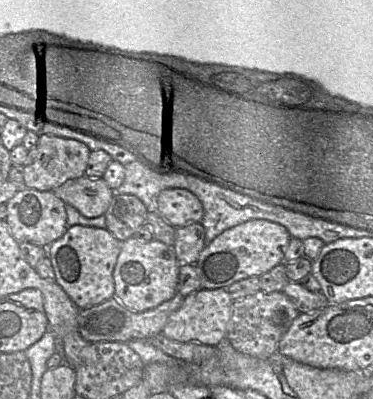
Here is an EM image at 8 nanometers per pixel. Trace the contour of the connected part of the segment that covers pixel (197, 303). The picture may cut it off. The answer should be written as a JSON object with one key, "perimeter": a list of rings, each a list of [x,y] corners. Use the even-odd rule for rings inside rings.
{"perimeter":[[[225,288],[199,289],[184,298],[182,305],[169,317],[162,330],[168,339],[215,346],[226,336],[233,300]]]}

